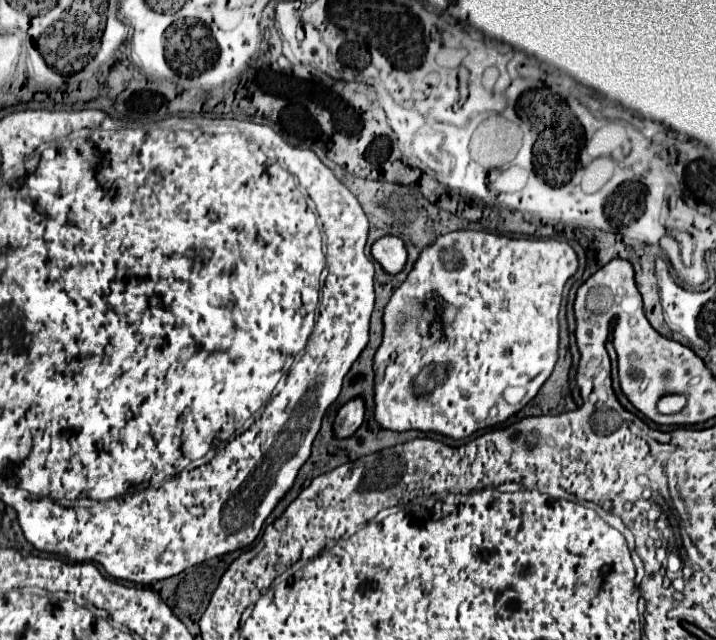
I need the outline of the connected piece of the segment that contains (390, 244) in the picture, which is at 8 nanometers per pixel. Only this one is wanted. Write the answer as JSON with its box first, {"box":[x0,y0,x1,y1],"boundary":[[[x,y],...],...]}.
{"box":[372,235,408,275],"boundary":[[[386,235],[372,245],[372,257],[382,265],[382,269],[388,275],[398,275],[406,265],[408,253],[402,239],[394,235]]]}

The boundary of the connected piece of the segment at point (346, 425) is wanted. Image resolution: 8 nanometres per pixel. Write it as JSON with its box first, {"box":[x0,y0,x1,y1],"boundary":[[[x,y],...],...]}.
{"box":[334,397,364,439],"boundary":[[[354,397],[352,401],[348,401],[344,407],[340,407],[336,421],[334,421],[334,431],[340,439],[350,437],[364,419],[364,399],[362,397]]]}

